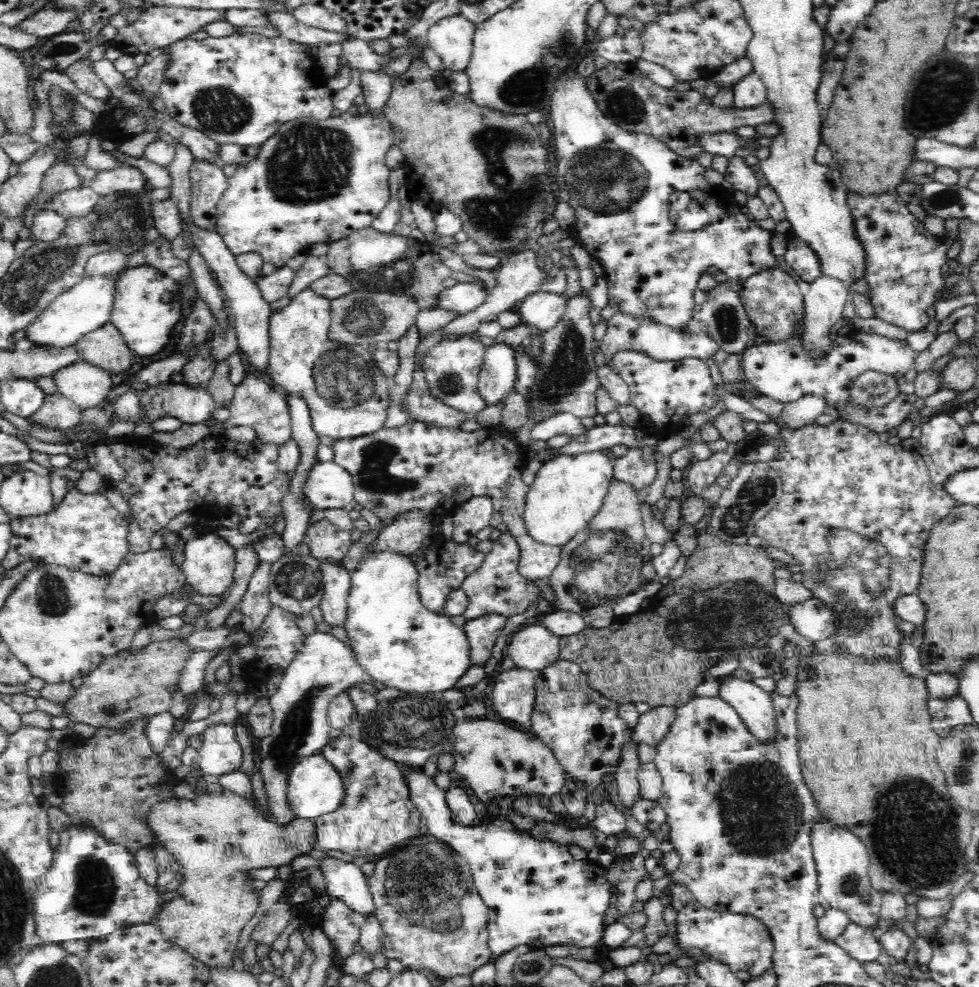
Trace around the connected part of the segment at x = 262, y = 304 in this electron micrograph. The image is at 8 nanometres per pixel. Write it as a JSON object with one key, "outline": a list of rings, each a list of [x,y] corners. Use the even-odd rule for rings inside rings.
{"outline":[[[180,213],[182,231],[190,238],[190,242],[194,243],[194,248],[202,258],[206,258],[206,266],[210,268],[214,274],[214,278],[220,284],[221,289],[224,290],[224,295],[230,298],[228,309],[232,310],[230,313],[232,318],[236,318],[236,334],[238,335],[238,344],[242,348],[242,352],[246,352],[248,362],[252,368],[258,368],[262,374],[268,374],[270,345],[269,345],[269,318],[270,306],[260,296],[260,288],[256,285],[255,281],[242,269],[236,262],[235,254],[224,244],[222,236],[218,232],[210,232],[208,228],[194,225],[194,222],[185,222],[182,218],[183,214]]]}

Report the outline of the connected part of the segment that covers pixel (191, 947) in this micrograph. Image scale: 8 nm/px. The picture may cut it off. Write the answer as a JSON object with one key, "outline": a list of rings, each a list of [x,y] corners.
{"outline":[[[224,790],[224,794],[220,796],[198,793],[192,800],[167,797],[166,800],[155,801],[150,806],[146,822],[153,835],[160,842],[164,842],[170,854],[174,854],[176,862],[182,866],[183,873],[183,879],[175,890],[174,897],[157,912],[155,922],[166,940],[178,944],[209,967],[232,967],[242,928],[256,912],[261,892],[256,893],[256,889],[250,885],[253,878],[248,876],[248,872],[254,868],[284,866],[296,856],[317,848],[315,819],[295,817],[292,822],[285,825],[268,822],[260,812],[256,812],[250,800],[232,794],[230,790]]]}

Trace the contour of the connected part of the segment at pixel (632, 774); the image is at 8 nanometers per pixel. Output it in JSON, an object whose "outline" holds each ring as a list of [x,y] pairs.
{"outline":[[[634,739],[624,746],[624,752],[620,758],[620,766],[615,775],[616,787],[620,801],[631,810],[631,806],[641,797],[638,782],[638,769],[640,768],[640,757],[638,757],[639,742]]]}

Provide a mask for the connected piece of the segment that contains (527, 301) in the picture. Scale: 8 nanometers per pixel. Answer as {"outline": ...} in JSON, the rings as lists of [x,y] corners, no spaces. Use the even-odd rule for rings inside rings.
{"outline":[[[540,289],[523,298],[515,311],[519,313],[523,324],[547,331],[562,318],[566,307],[564,295]]]}

